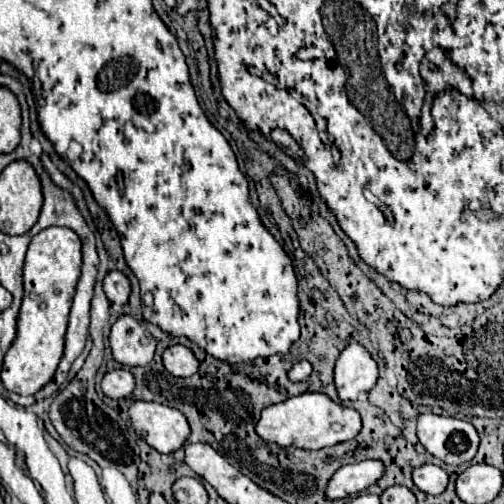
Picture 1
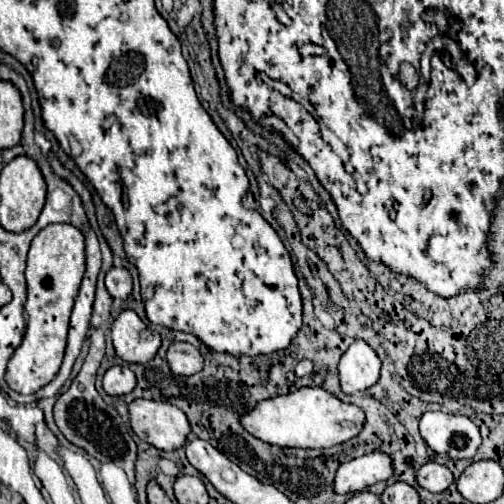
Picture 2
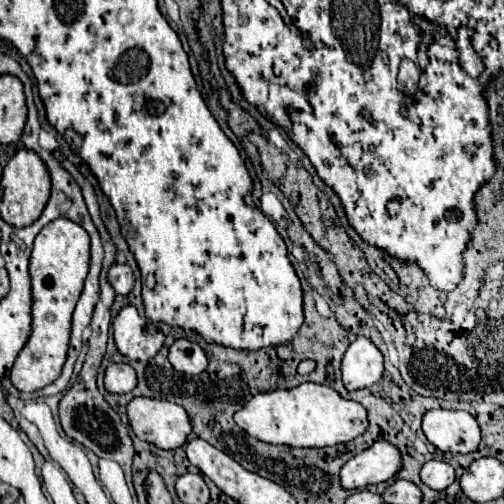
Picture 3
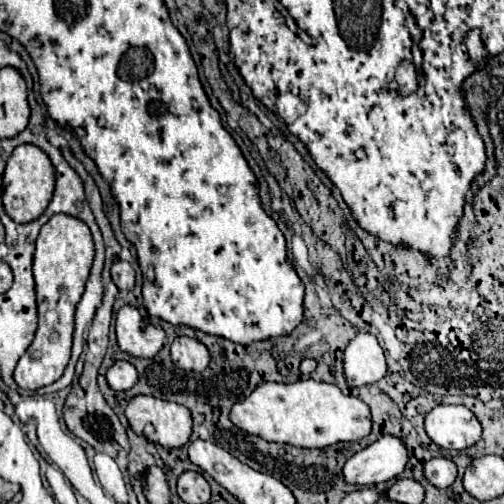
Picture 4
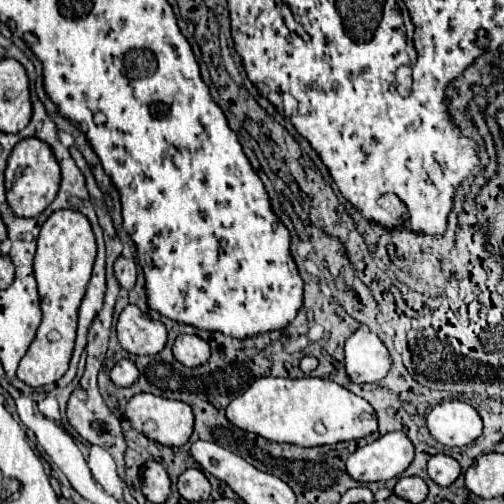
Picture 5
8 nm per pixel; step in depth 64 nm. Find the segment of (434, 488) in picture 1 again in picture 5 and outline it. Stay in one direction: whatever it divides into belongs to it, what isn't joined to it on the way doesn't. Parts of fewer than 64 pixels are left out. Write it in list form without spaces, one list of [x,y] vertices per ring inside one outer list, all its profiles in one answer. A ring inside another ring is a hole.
[[[436,454],[428,460],[428,474],[438,486],[450,486],[462,474],[462,468],[452,456]]]

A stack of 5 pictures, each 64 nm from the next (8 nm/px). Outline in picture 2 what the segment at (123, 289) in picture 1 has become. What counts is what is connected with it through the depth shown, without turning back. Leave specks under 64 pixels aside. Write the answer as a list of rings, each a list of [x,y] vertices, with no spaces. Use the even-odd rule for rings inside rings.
[[[124,266],[112,268],[106,274],[106,288],[114,298],[126,300],[132,294],[132,276]]]

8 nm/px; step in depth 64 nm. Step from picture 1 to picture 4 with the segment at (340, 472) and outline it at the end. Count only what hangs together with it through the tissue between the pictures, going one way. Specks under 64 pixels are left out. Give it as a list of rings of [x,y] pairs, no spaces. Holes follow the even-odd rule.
[[[382,436],[348,458],[344,464],[344,478],[358,486],[388,482],[400,476],[406,464],[408,448],[404,448],[404,442],[396,436]]]

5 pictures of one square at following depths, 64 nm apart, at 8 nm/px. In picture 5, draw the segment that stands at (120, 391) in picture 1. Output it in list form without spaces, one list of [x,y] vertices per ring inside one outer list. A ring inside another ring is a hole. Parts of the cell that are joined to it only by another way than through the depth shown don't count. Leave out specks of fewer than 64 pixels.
[[[122,358],[114,364],[114,368],[110,372],[110,378],[116,386],[132,386],[138,380],[138,368],[132,360]]]

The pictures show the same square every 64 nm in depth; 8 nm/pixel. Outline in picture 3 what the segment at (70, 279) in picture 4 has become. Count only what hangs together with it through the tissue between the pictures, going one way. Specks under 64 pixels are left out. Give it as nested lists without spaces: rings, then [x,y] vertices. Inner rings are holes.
[[[56,218],[40,230],[40,234],[34,240],[30,256],[32,300],[34,300],[32,336],[18,354],[10,372],[10,380],[20,392],[36,392],[52,384],[60,376],[70,344],[72,312],[82,294],[88,268],[90,268],[90,236],[80,224],[68,218]]]

